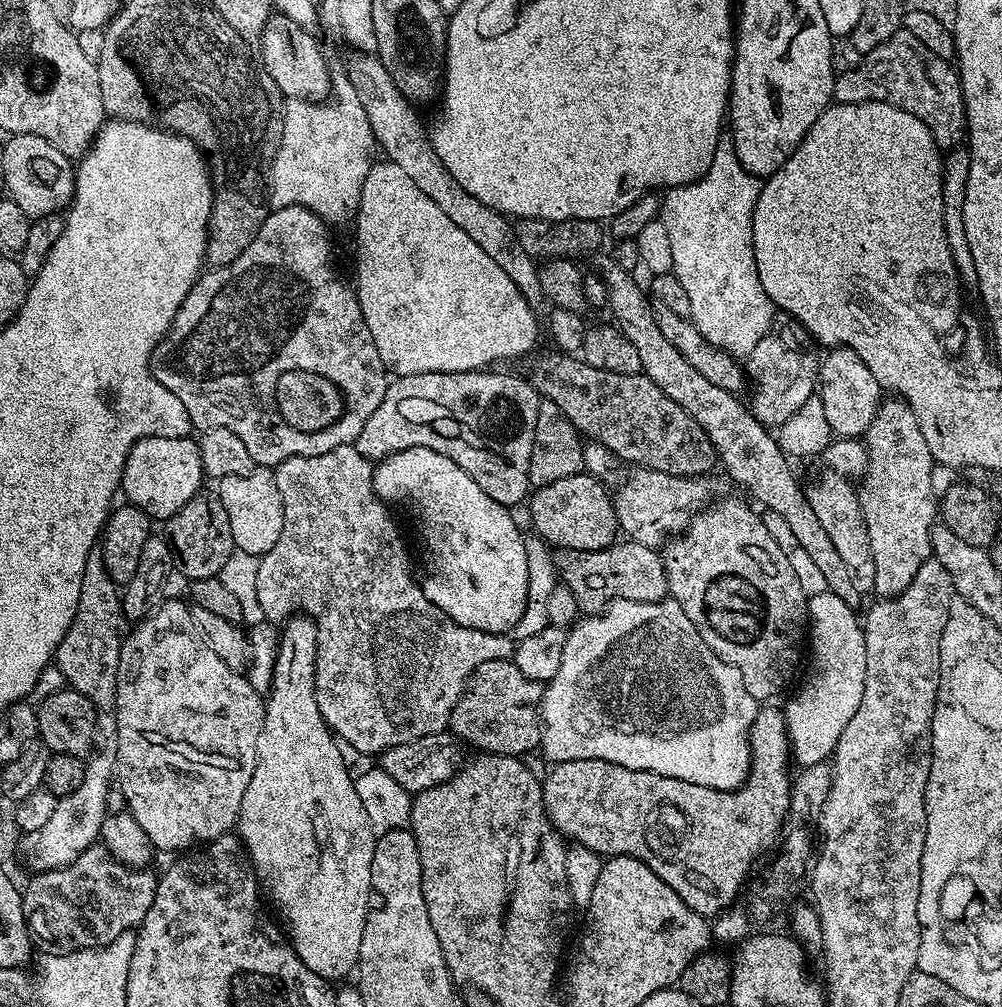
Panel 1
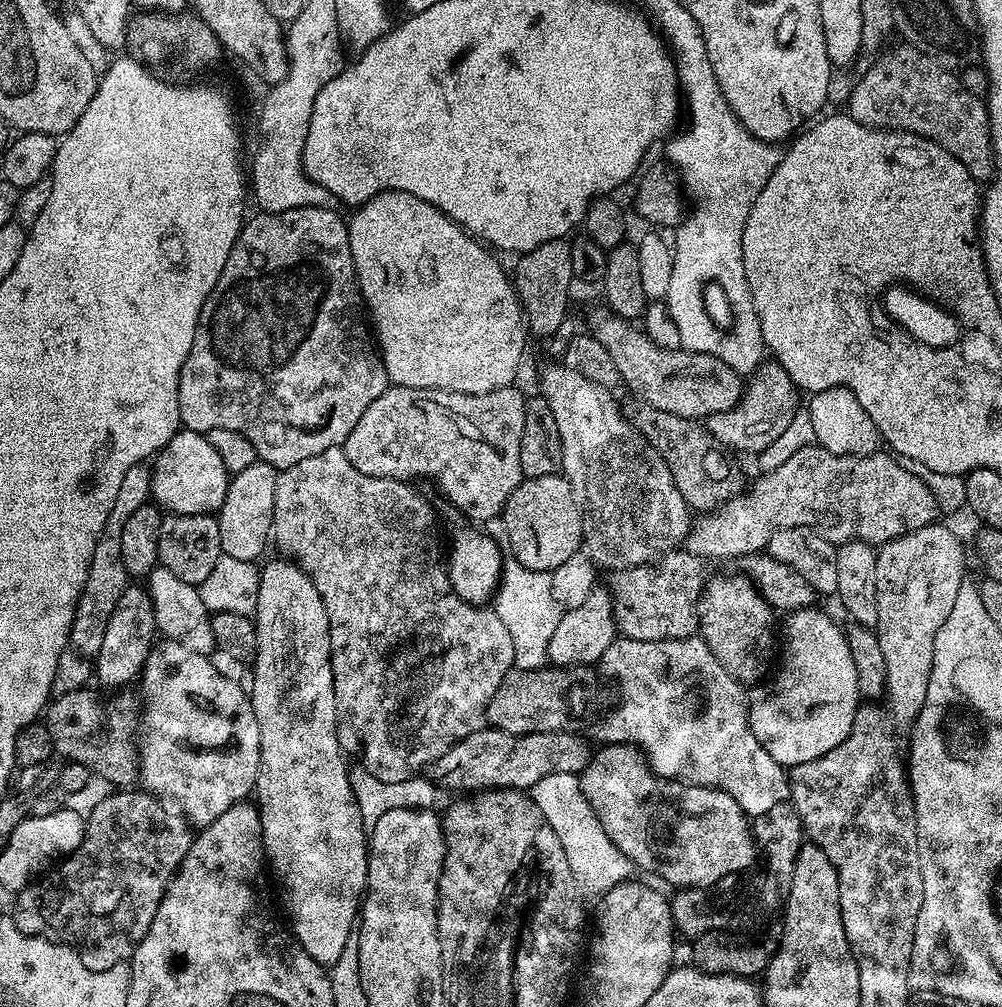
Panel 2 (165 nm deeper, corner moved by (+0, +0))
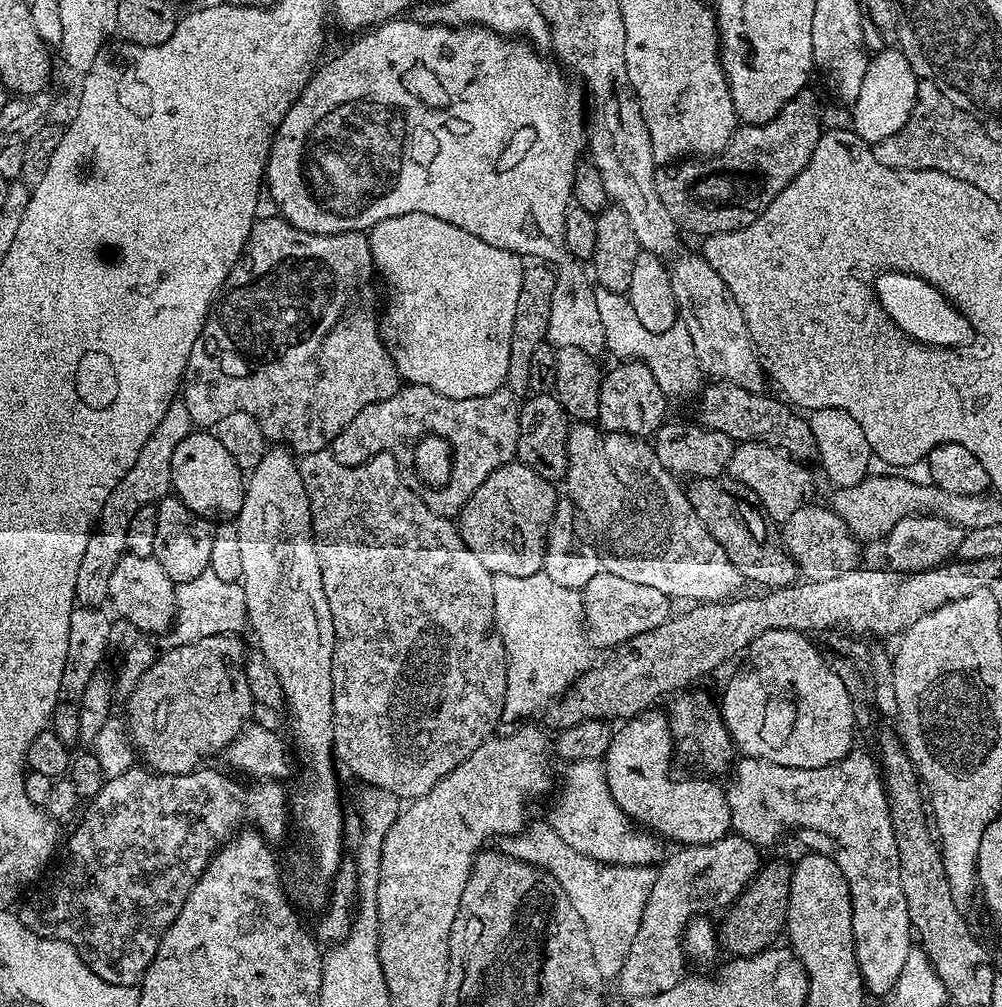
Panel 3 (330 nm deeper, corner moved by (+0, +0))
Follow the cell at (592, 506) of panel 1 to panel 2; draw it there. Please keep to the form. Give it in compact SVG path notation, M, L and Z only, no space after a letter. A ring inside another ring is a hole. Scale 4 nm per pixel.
M563 474L521 480L514 490L514 494L510 494L510 498L504 503L502 513L504 532L508 535L509 546L512 547L511 555L522 566L526 566L526 570L549 574L558 566L562 566L562 562L566 562L566 558L570 558L575 552L581 551L585 519L580 505L574 498L570 482Z

